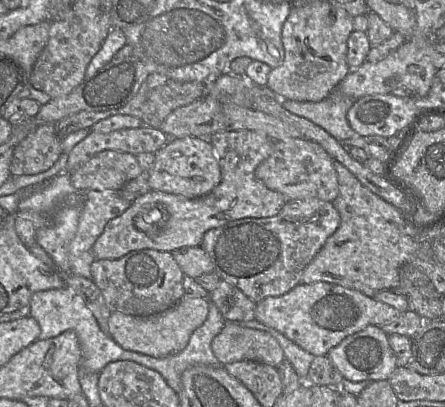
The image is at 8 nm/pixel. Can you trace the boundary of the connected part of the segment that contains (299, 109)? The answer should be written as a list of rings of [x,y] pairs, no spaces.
[[[334,90],[327,98],[319,102],[281,99],[281,104],[291,113],[308,119],[321,127],[339,142],[344,142],[356,134],[346,117],[354,101],[354,99]]]

